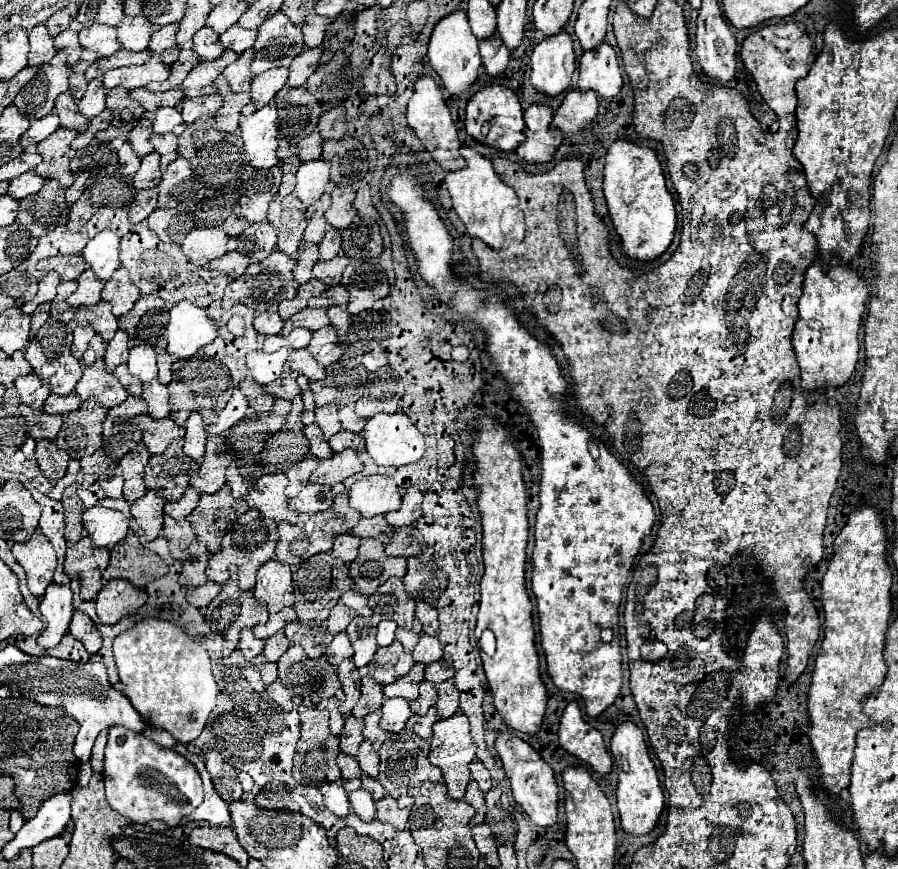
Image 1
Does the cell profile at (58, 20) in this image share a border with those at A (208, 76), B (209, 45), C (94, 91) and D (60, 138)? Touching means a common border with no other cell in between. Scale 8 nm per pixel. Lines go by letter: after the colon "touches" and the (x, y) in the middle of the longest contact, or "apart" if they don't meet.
A: apart
B: apart
C: apart
D: apart

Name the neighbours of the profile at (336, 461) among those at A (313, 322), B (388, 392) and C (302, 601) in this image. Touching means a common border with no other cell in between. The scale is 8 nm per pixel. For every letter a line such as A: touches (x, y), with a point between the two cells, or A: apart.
A: apart
B: apart
C: apart

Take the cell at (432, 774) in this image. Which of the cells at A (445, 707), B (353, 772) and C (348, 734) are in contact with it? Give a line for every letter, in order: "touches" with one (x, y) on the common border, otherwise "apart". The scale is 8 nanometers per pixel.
A: apart
B: apart
C: apart

